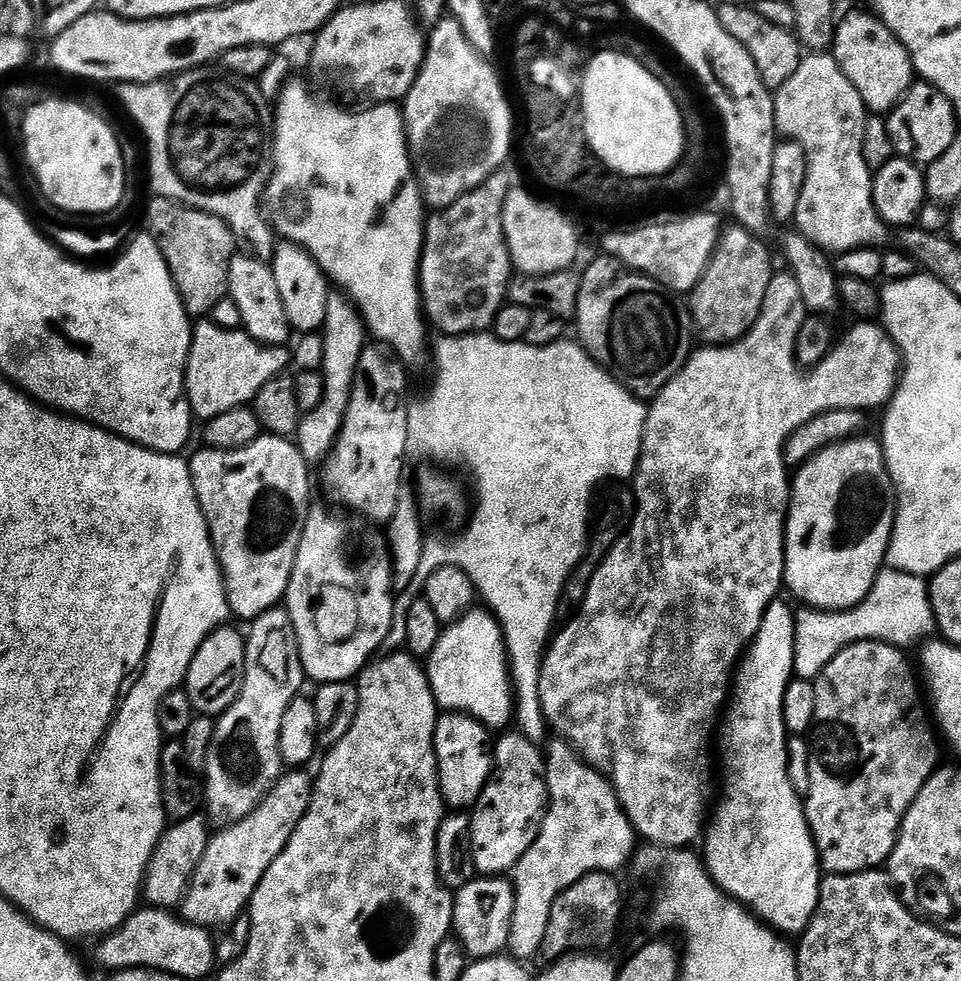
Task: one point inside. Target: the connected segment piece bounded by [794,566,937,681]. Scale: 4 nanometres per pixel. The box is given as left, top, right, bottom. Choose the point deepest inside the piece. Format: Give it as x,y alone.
898,610

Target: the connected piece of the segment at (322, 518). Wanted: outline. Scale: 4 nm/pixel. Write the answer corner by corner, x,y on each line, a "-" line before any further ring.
319,506
309,511
286,597
286,610
298,638
304,675
309,681
316,680
317,685
355,681
381,651
384,639
392,632
392,615
396,612
392,601
392,554
385,533
355,514
340,512
327,512

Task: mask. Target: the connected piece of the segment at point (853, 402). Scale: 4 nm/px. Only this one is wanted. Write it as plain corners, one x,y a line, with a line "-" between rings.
787,270
777,271
773,275
770,286
766,290
766,302
762,302
762,310
760,317
754,322
754,326
745,334
741,340
737,340
735,344
727,346
704,346
693,351
692,355
688,357
688,361
684,363
684,369
679,372
672,381
662,389
657,396
651,401
650,407
647,409
648,417
644,423
644,441
640,447
640,463
636,465
636,475
634,477
634,491
636,493
636,515
633,516
631,525
624,537
619,540
615,546
608,551
608,557
602,562
602,566
598,570
598,574
594,574
594,578
588,584
588,593
584,599
583,604
580,605
579,612
567,621
568,624
564,629
561,627
559,631
553,635
544,657
544,669
540,672
540,697
542,698
542,710
544,711
544,719
548,721
551,731
559,734
563,739
567,740
580,756
586,761
589,766
595,768
597,772
602,773
603,776
608,777
612,782
612,789
616,792
616,797
620,799
620,804
624,807
624,812
628,815
628,821
632,824
633,829
641,837
644,836
645,841
651,842
656,846
663,846
668,850
680,850
685,846
692,846
692,843
701,839
702,833
706,828
706,817
710,812
710,804
708,808
708,799
713,799
714,788
712,792
712,764
714,768
714,756
708,753
708,743
713,743
714,733
718,728
718,721
721,719
722,713
725,711
726,705
730,699
730,689
734,684
734,673
742,659
747,653
748,646
758,634
758,630
762,626
762,618
766,614
766,610
770,607
776,599
781,595
782,589
785,587
784,583
784,533
786,531
786,521
788,519
788,506
790,503
790,469
784,462
784,447
790,438
790,434
794,434
794,430
798,430
798,426
806,426
806,422
810,422
810,418
814,418
823,412
830,410
858,410
862,413
867,413
868,408
883,409
892,400
892,395
896,392
896,387
900,385
900,373
902,371
902,357
900,355
900,347
894,343
888,336
887,330
879,323
868,322
863,325
864,336
848,336
844,341
837,343
834,348
834,358
821,360
818,366
810,369
803,369
796,361
796,343
798,342
798,334
802,330
806,319
806,309
802,302
802,293
798,291
798,282
794,282
792,273

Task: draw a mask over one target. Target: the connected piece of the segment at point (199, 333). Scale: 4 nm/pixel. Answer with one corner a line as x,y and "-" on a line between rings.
211,322
197,323
192,330
188,371
184,378
193,417
200,419
201,416
201,421
207,422
218,414
226,414
226,410
251,405
258,390
262,390
262,386
266,386
266,382
275,376
281,375
289,364
287,347
259,344
243,330
231,332

